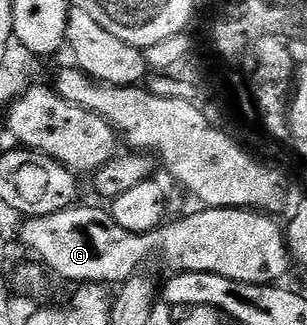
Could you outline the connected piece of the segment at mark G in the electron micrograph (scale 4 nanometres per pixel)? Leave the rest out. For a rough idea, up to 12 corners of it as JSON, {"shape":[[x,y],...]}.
{"shape":[[204,208],[152,233],[108,210],[28,218],[19,239],[54,276],[122,285],[158,251],[178,273],[280,282],[268,214]]}

